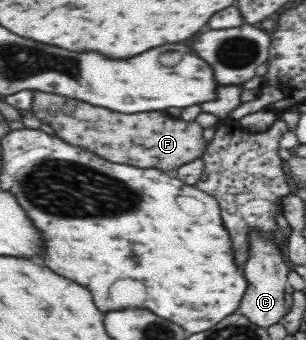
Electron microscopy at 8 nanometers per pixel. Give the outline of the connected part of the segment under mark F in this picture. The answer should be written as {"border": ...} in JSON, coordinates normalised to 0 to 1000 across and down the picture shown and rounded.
{"border":[[[108,265],[101,324],[137,362],[160,365],[199,412],[278,432],[350,474],[428,479],[435,491],[513,494],[569,512],[595,485],[624,482],[670,450],[667,376],[637,356],[559,350],[533,326],[480,326],[467,338],[389,338],[343,315],[297,315],[225,285]]]}

